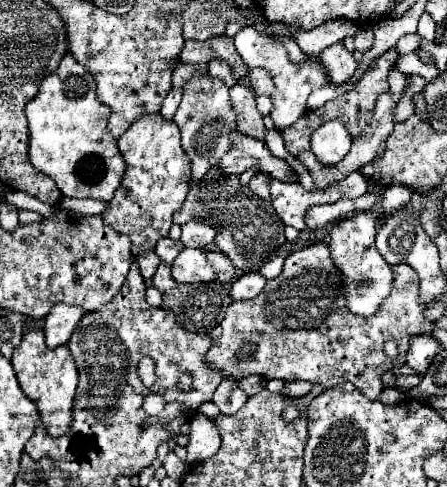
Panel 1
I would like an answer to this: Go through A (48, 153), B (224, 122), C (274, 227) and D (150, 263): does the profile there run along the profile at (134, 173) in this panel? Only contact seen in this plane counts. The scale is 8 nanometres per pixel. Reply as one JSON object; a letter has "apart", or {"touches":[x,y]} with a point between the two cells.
{"A":{"touches":[123,172]},"B":{"touches":[183,151]},"C":{"touches":[182,204]},"D":{"touches":[144,250]}}

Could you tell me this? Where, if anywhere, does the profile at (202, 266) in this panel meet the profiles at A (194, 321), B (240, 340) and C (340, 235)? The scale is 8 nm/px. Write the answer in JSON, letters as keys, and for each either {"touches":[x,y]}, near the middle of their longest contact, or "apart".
{"A":{"touches":[187,284]},"B":"apart","C":"apart"}

